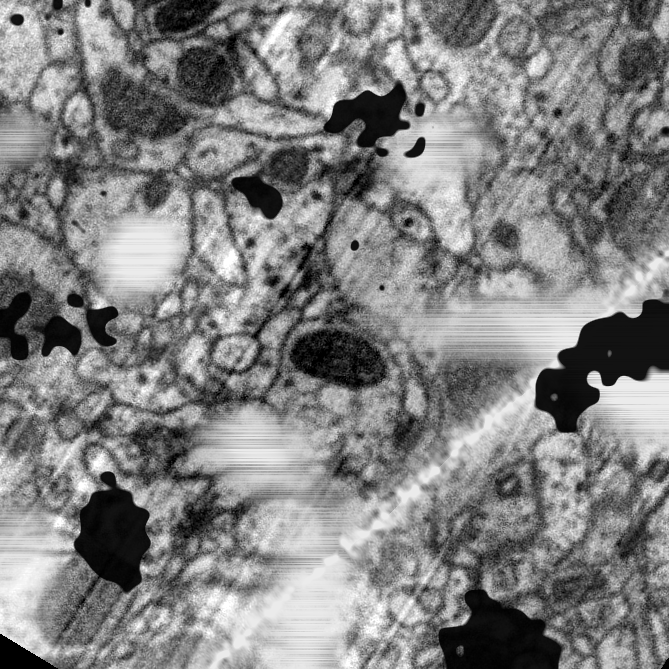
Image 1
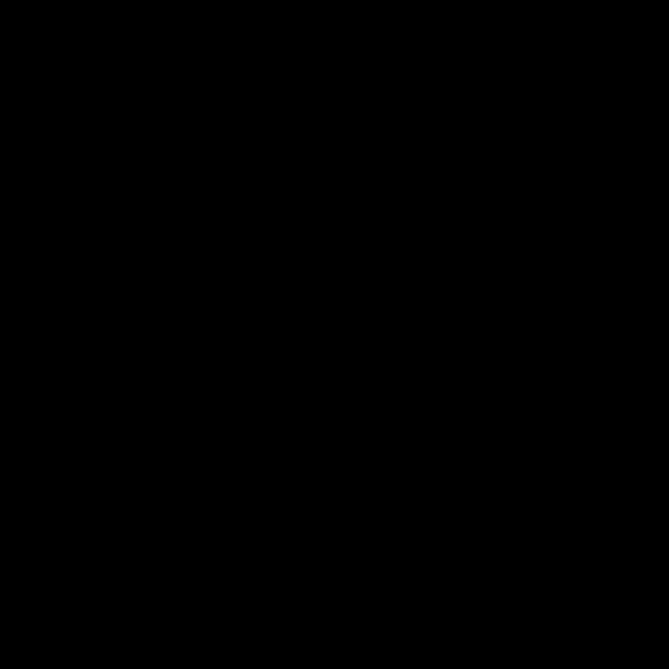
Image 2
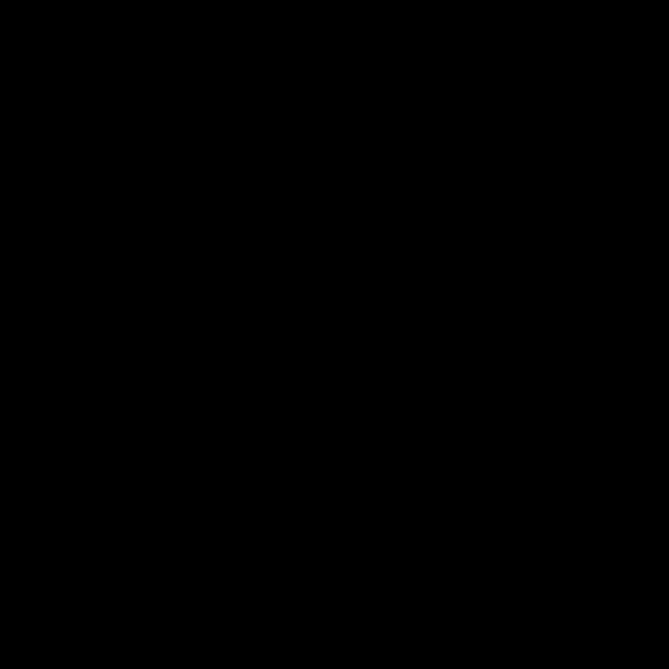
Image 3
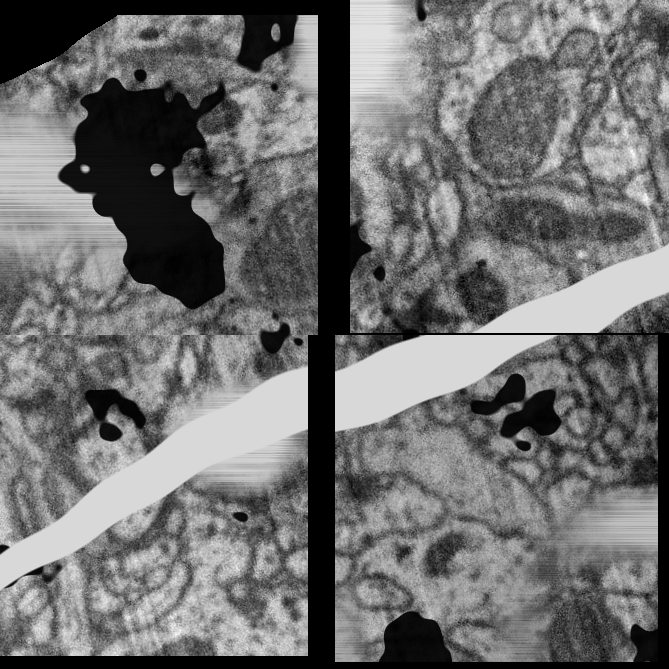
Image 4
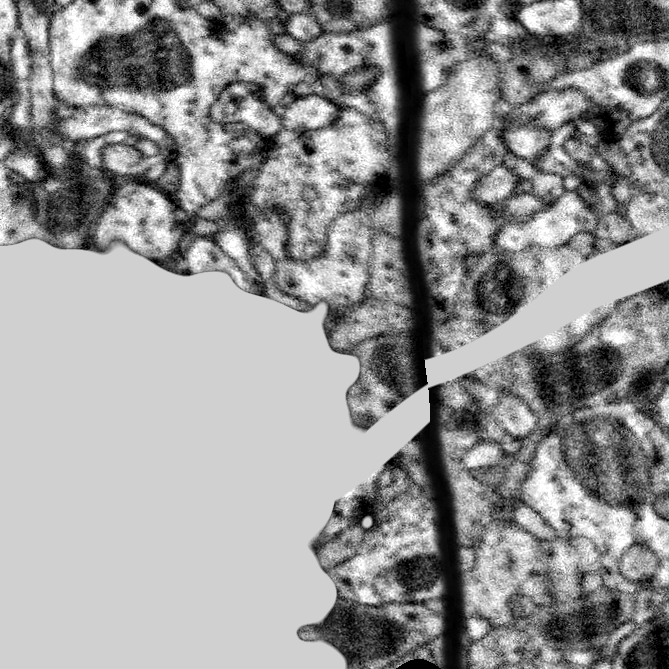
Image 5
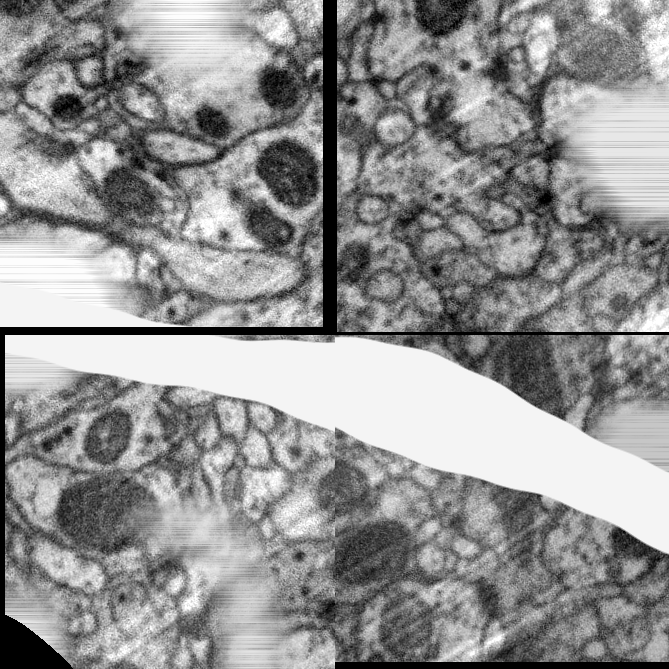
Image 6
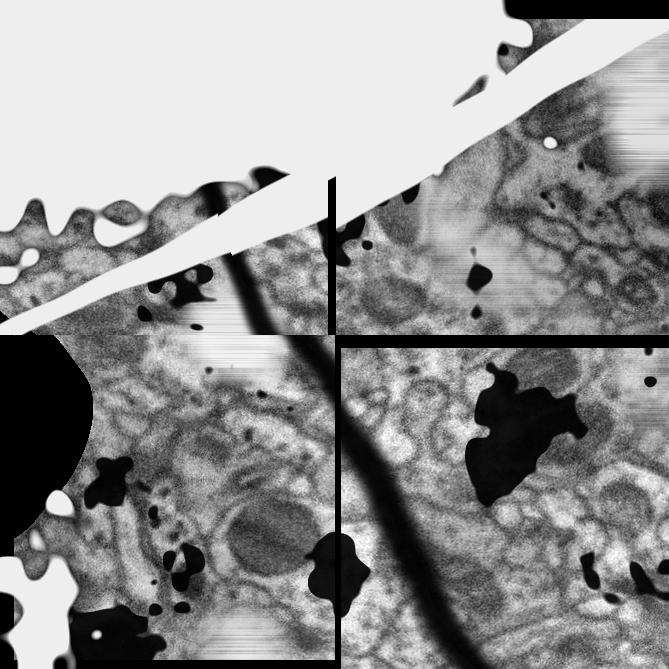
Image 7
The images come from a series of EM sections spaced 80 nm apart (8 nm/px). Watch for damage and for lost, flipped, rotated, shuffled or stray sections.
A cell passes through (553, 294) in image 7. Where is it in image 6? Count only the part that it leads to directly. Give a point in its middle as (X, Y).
(255, 450)

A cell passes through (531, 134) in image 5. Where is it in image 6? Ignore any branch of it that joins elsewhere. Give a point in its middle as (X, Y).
(231, 412)

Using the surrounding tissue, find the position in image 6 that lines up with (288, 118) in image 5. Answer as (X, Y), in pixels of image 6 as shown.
(410, 125)

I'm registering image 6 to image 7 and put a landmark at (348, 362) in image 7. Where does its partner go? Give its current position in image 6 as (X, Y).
(431, 255)

